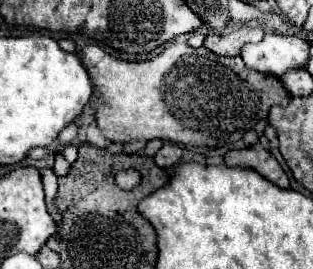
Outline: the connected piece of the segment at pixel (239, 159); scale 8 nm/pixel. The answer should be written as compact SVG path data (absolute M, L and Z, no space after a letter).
M255 144L251 148L243 150L231 150L225 154L227 166L241 166L241 168L253 168L267 180L271 180L279 188L289 188L289 178L275 160L275 156L265 150L261 144Z

